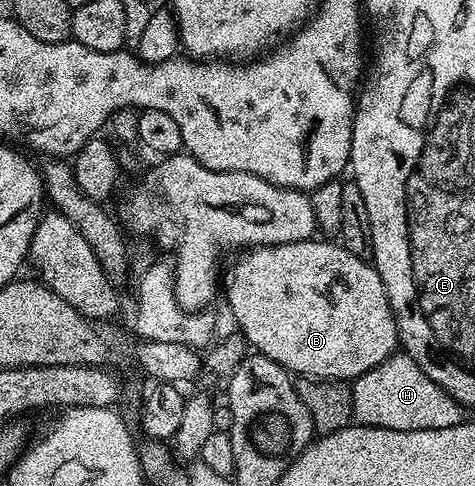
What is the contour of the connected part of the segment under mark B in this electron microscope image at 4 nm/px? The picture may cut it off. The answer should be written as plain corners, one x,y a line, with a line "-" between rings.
319,238
304,239
300,243
283,243
273,247
253,247
237,254
232,268
222,275
222,295
228,298
228,307
240,326
246,342
252,346
253,352
265,355
270,361
282,365
293,376
307,377
312,381
355,381
359,375
365,375
370,369
382,365
391,355
397,354
400,334
396,328
396,318
390,309
390,301
386,297
386,285
382,285
382,277
369,260
354,257
339,242
319,243

